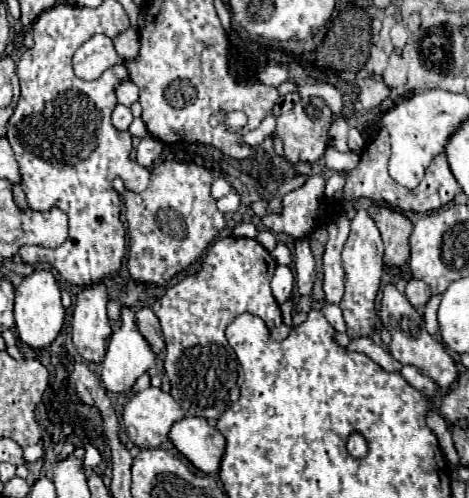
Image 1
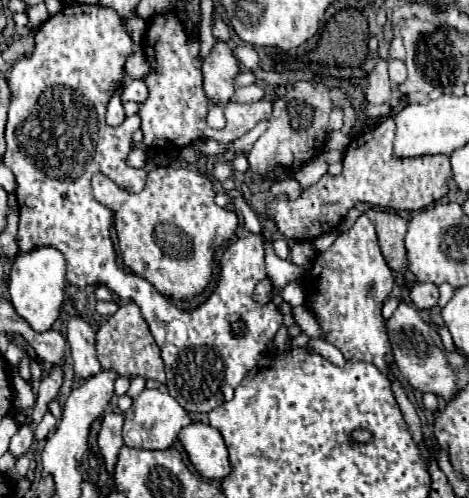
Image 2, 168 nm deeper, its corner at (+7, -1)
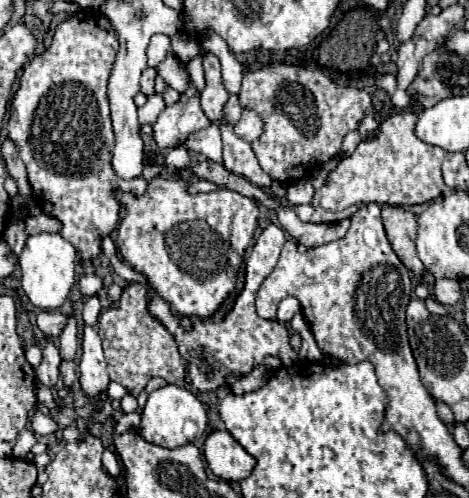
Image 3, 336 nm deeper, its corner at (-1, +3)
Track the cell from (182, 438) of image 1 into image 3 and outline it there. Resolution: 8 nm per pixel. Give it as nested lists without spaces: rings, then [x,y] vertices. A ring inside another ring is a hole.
[[[212,430],[206,436],[204,456],[210,470],[226,482],[244,480],[256,464],[254,458],[230,436],[228,430]]]

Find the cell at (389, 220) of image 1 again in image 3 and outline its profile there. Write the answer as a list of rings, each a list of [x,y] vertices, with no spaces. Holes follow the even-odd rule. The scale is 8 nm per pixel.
[[[382,206],[382,220],[388,234],[388,240],[396,256],[404,266],[416,274],[424,274],[424,264],[420,262],[414,246],[416,238],[416,216],[400,206]]]

